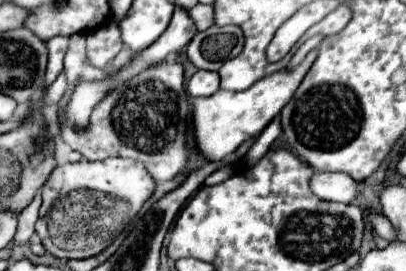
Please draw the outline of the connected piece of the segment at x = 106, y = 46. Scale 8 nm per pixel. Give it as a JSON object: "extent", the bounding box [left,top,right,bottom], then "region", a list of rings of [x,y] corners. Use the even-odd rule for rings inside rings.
{"extent":[85,21,123,67],"region":[[[105,21],[97,29],[85,35],[87,41],[87,57],[95,67],[107,67],[113,57],[121,51],[123,43],[119,37],[119,27],[113,21]]]}

